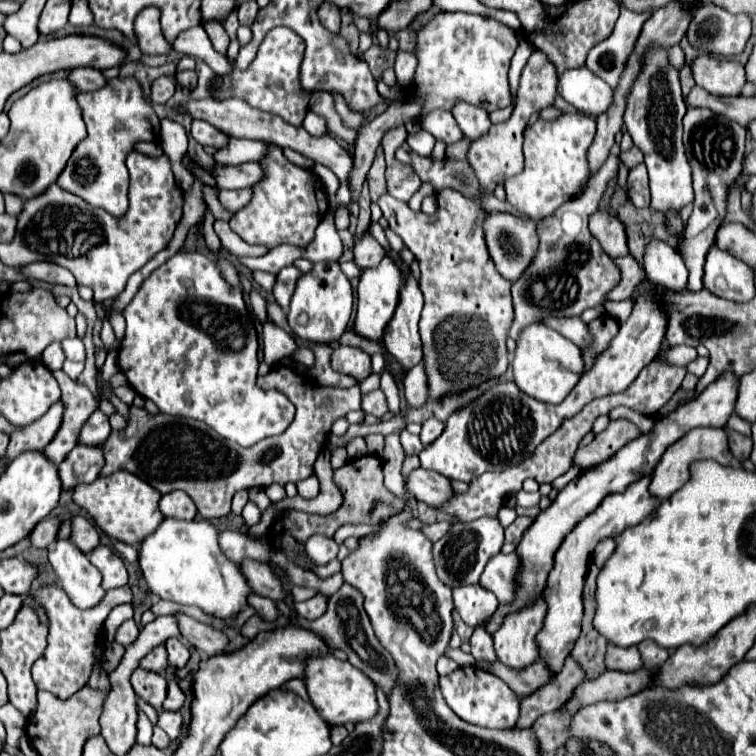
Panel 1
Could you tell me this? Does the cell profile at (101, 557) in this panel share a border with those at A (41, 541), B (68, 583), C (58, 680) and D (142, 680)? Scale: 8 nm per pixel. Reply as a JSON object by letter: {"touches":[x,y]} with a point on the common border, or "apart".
{"A":"apart","B":{"touches":[98,570]},"C":{"touches":[116,587]},"D":"apart"}

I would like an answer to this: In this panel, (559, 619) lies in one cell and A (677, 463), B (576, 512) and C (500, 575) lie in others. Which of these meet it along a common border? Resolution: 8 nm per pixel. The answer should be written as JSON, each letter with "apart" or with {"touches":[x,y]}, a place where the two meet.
{"A":{"touches":[651,492]},"B":{"touches":[580,521]},"C":"apart"}

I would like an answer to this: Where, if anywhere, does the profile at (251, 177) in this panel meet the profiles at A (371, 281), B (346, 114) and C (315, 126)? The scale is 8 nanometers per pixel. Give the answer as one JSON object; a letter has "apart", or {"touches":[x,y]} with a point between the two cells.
{"A":"apart","B":"apart","C":"apart"}

